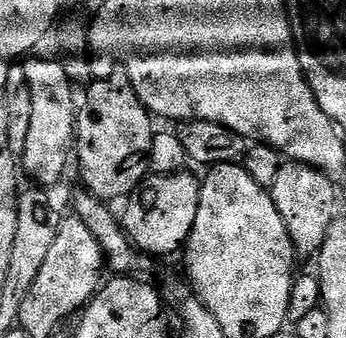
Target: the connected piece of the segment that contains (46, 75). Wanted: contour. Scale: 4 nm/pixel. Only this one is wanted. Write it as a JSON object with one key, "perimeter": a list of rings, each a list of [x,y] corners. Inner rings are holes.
{"perimeter":[[[32,55],[23,62],[24,70],[26,71],[26,83],[30,83],[30,99],[34,103],[34,111],[30,115],[30,131],[26,134],[26,147],[22,154],[22,169],[29,173],[33,177],[35,184],[40,187],[49,187],[48,185],[56,185],[60,181],[60,176],[64,173],[64,168],[68,165],[68,157],[70,161],[70,154],[74,149],[74,142],[76,140],[76,115],[78,112],[78,97],[72,94],[74,90],[74,84],[70,78],[67,77],[67,73],[64,70],[64,65],[61,64],[59,60],[56,61],[43,61],[42,58],[36,57],[37,55]]]}

